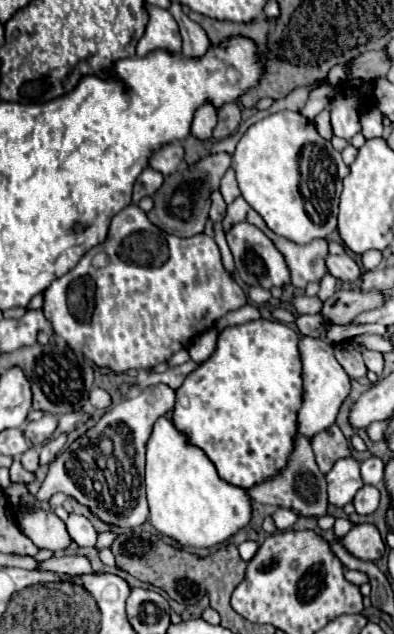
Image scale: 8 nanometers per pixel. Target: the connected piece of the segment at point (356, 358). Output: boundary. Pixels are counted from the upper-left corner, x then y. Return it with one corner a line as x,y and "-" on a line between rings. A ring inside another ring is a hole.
349,342
335,346
335,358
343,366
343,370
349,374
349,378
361,378
361,376
367,374
361,352
357,352

